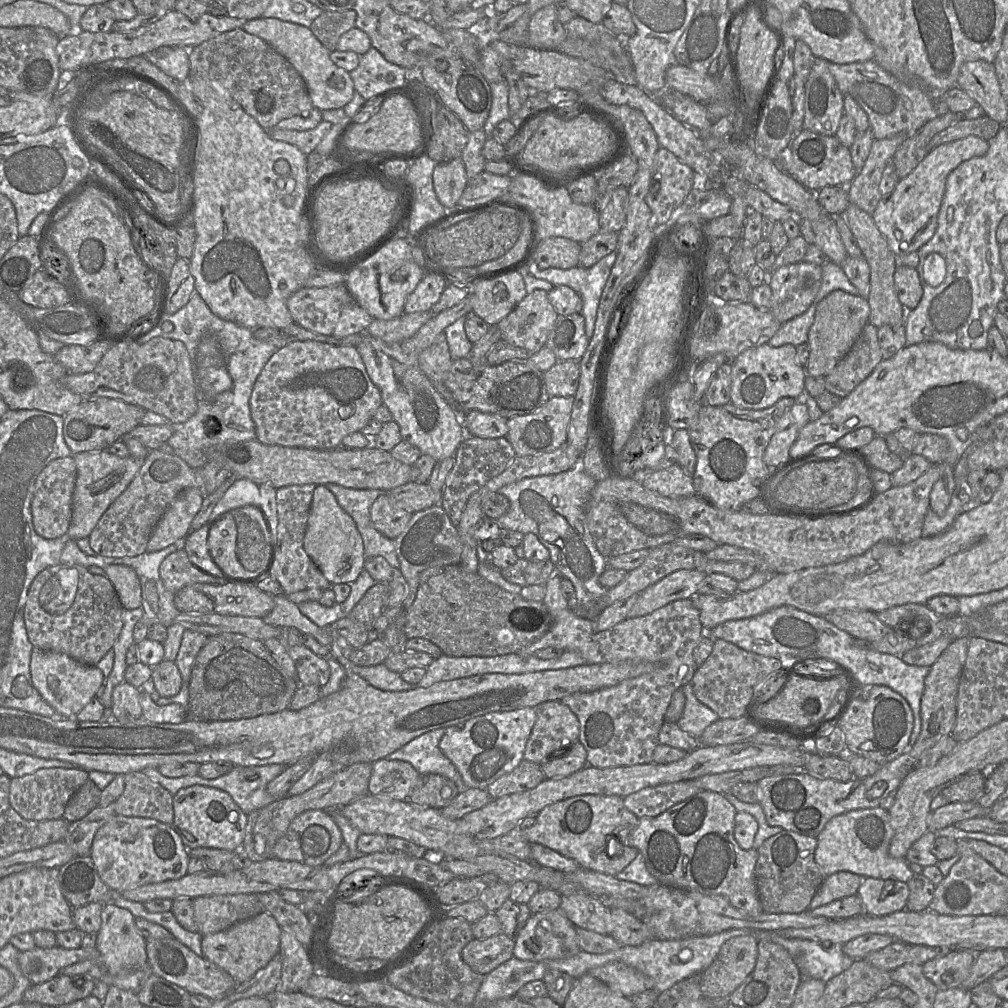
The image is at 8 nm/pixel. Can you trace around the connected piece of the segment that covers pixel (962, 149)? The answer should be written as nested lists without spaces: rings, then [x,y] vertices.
[[[973,135],[941,144],[930,150],[908,176],[900,179],[891,193],[881,197],[871,216],[897,257],[918,251],[932,238],[937,227],[947,176],[960,163],[983,156],[988,149],[988,141]]]

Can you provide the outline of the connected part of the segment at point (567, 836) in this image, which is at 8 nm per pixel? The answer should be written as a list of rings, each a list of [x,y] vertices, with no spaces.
[[[588,794],[574,796],[545,807],[536,815],[533,826],[517,831],[517,835],[529,844],[541,844],[574,860],[581,868],[615,877],[638,855],[637,848],[628,844],[626,848],[624,843],[619,844],[621,843],[621,831],[626,832],[623,836],[627,834],[628,841],[629,834],[638,826],[638,823],[639,818],[625,808],[622,797]]]

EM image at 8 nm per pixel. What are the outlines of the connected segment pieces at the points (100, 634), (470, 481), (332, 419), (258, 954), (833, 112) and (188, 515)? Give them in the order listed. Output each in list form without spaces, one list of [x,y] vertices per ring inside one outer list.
[[[58,564],[40,572],[30,585],[24,607],[24,622],[29,641],[35,648],[67,654],[80,663],[96,666],[113,648],[122,627],[123,606],[109,578],[92,574],[80,564]]]
[[[466,436],[454,455],[454,466],[445,479],[440,505],[452,524],[457,527],[469,497],[489,480],[501,474],[516,457],[515,451],[506,437],[480,438]]]
[[[308,340],[291,342],[271,356],[254,384],[250,411],[256,439],[263,444],[333,450],[342,446],[345,436],[361,432],[382,404],[381,392],[368,376],[356,347]]]
[[[266,911],[231,927],[202,937],[203,957],[215,963],[230,974],[236,984],[250,980],[255,973],[265,967],[279,953],[281,927]]]
[[[816,57],[805,82],[803,129],[832,136],[844,114],[844,95],[829,70],[829,63]]]
[[[189,487],[181,491],[155,526],[148,541],[146,551],[155,552],[173,543],[181,543],[191,532],[191,523],[202,507],[203,499],[203,493],[196,487]]]

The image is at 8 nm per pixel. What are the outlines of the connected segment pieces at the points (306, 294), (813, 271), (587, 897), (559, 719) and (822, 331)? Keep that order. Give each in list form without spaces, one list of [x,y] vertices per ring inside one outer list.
[[[345,284],[327,287],[302,287],[287,300],[295,323],[313,332],[334,337],[364,333],[374,318],[361,307]]]
[[[801,261],[784,265],[768,273],[772,297],[770,312],[781,323],[785,323],[806,312],[813,303],[822,285],[822,266]]]
[[[574,894],[561,897],[559,910],[575,925],[603,935],[614,930],[609,908],[590,894]]]
[[[546,701],[534,709],[536,722],[525,747],[524,760],[542,764],[552,756],[561,756],[578,741],[580,724],[577,716],[561,701]]]
[[[834,290],[817,306],[814,323],[809,329],[809,358],[805,365],[806,376],[826,376],[847,355],[864,326],[869,322],[868,300],[860,295],[852,295],[843,290]]]

